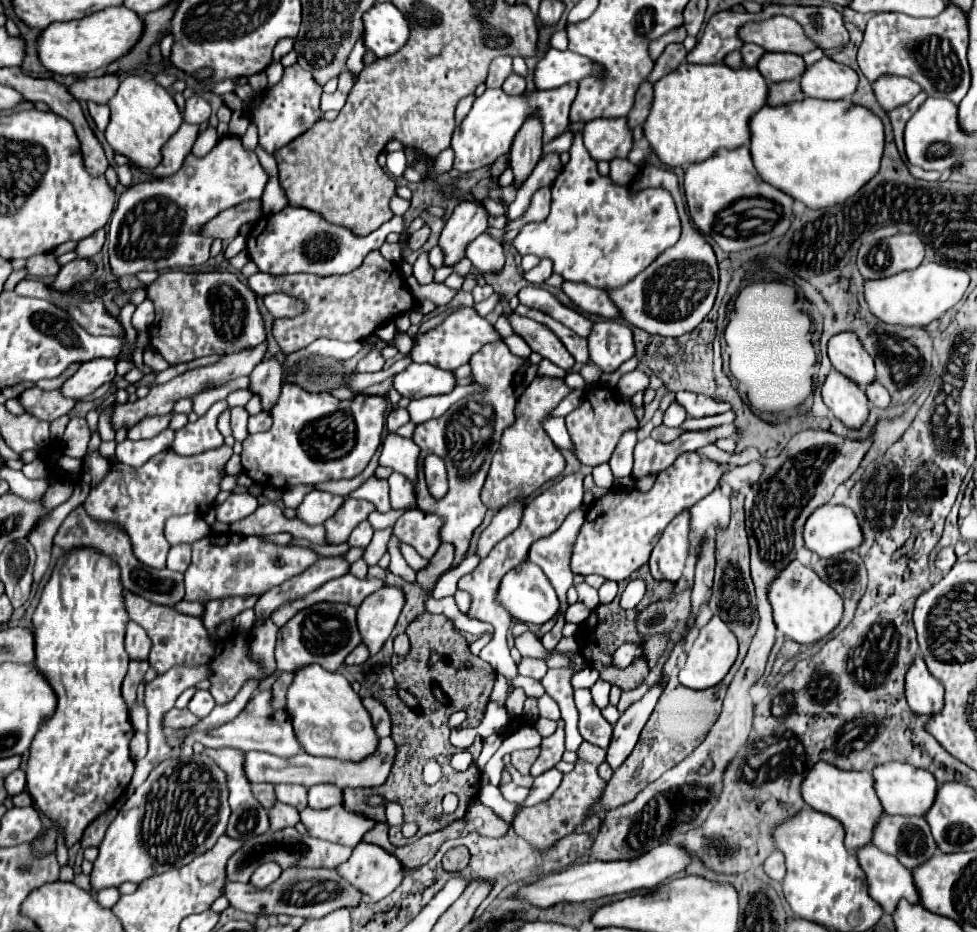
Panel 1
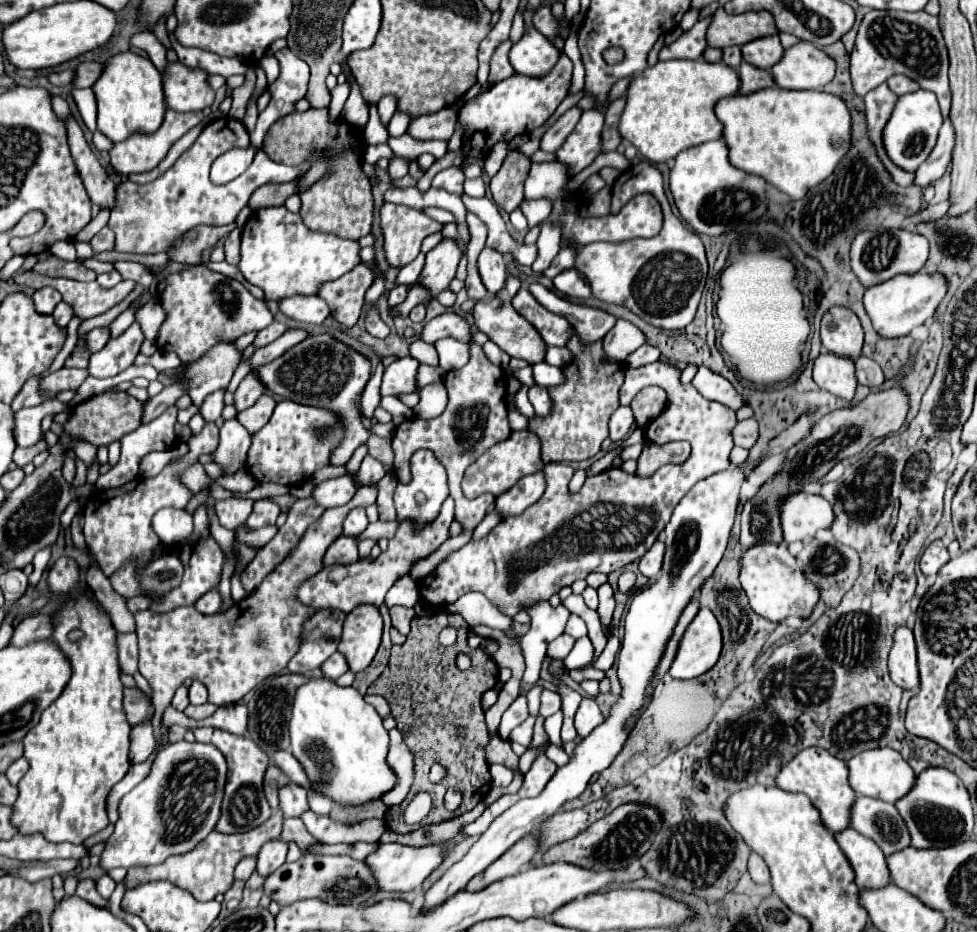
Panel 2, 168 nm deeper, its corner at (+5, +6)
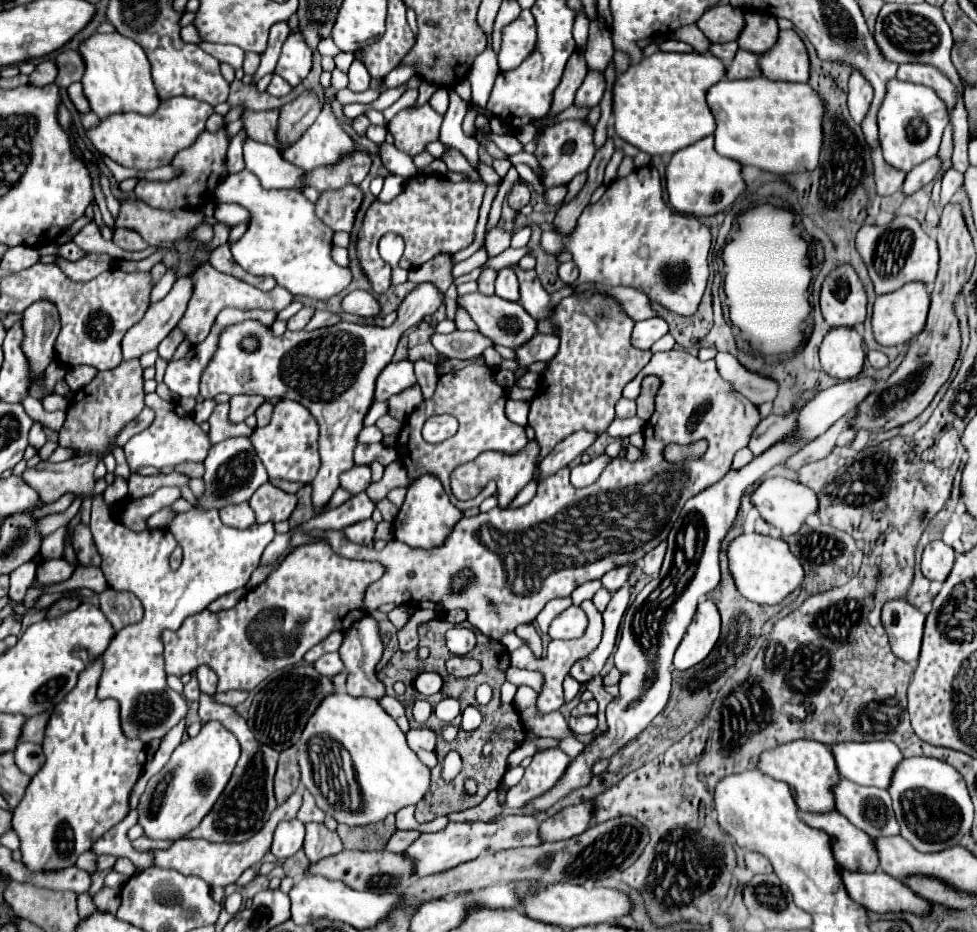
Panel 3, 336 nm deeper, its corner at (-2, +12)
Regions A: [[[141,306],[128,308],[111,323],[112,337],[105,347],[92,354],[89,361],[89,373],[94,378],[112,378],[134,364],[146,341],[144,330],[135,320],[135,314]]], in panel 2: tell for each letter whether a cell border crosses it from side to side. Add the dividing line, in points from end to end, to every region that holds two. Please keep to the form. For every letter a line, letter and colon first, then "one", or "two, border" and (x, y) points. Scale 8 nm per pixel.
A: two, border (135, 322), (133, 321), (121, 333), (112, 337)

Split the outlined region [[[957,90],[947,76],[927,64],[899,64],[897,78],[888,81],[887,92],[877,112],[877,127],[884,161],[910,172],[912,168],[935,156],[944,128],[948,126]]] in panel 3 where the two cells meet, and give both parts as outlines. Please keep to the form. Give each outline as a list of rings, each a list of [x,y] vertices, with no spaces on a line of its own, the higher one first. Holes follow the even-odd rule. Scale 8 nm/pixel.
[[[899,64],[897,79],[932,88],[944,100],[947,109],[951,111],[957,97],[957,90],[947,76],[927,64]]]
[[[897,78],[888,81],[884,101],[881,101],[880,110],[877,112],[877,127],[884,161],[901,171],[910,172],[921,162],[935,156],[944,128],[949,122],[947,107],[932,88],[901,82]]]

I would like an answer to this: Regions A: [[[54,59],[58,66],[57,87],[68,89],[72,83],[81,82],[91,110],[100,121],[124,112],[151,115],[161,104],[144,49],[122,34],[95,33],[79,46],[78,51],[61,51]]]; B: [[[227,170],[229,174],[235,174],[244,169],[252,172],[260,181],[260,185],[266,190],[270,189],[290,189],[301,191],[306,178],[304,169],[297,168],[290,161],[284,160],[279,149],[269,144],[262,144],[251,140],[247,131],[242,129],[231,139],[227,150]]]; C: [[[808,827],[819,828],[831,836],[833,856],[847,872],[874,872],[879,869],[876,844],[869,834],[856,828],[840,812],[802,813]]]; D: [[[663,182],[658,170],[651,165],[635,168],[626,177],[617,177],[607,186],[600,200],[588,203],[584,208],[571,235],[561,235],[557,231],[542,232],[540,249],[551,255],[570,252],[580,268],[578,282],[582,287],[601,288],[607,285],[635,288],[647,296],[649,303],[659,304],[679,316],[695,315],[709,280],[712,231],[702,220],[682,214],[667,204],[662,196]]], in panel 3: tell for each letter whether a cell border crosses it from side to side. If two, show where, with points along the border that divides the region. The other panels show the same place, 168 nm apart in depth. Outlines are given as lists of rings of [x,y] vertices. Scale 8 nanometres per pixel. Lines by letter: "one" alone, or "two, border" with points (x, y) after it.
A: two, border (76, 51), (84, 62), (81, 81)
B: two, border (248, 137), (242, 143), (245, 168)
C: one
D: one

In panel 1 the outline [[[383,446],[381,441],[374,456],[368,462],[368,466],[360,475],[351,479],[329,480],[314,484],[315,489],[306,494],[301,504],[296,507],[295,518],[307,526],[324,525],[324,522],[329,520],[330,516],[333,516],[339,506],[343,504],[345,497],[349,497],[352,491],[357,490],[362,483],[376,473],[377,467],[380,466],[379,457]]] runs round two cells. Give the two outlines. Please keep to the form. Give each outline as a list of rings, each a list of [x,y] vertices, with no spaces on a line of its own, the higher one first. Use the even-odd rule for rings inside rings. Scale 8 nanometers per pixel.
[[[381,441],[378,448],[376,449],[376,452],[374,452],[374,456],[371,458],[370,462],[368,462],[368,466],[364,468],[363,472],[361,472],[360,475],[355,476],[351,479],[341,479],[341,480],[329,480],[328,482],[318,482],[318,484],[314,484],[315,490],[322,490],[327,491],[334,496],[343,496],[343,497],[349,497],[349,495],[354,491],[357,490],[362,483],[366,482],[368,478],[372,477],[373,474],[375,474],[377,467],[380,466],[379,460],[381,456],[381,452],[383,450],[383,442]]]
[[[314,489],[306,494],[301,504],[296,507],[295,518],[307,526],[324,525],[343,504],[344,499],[343,496],[334,496],[330,492]]]

